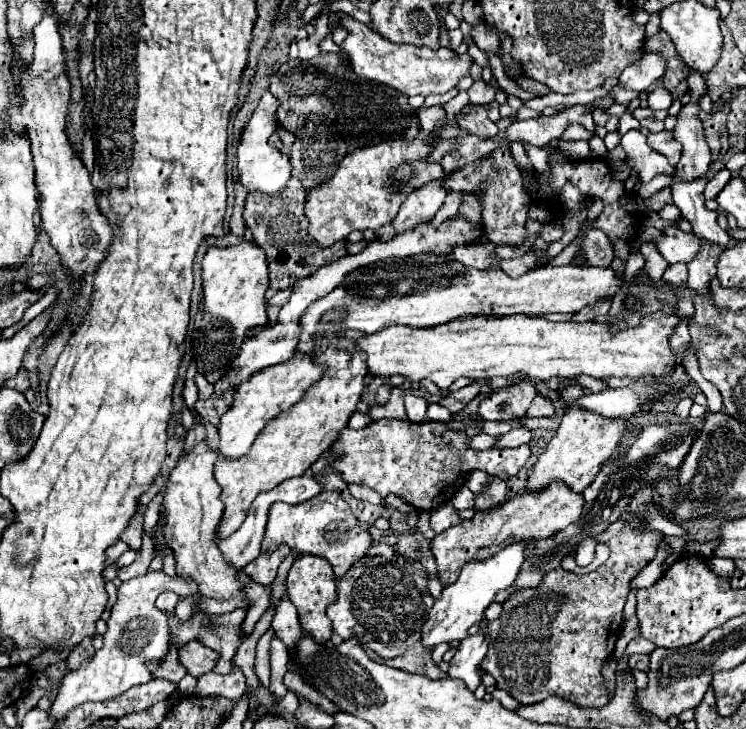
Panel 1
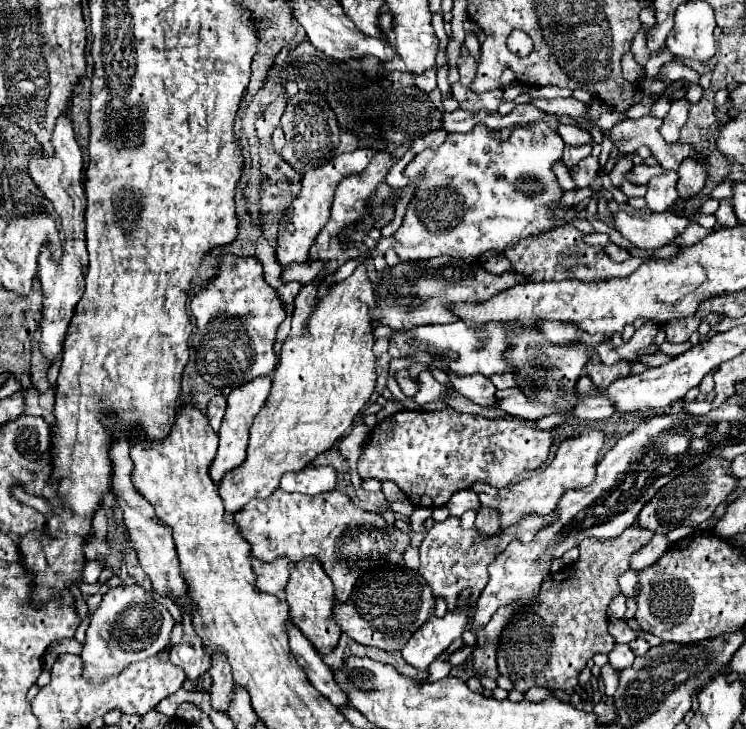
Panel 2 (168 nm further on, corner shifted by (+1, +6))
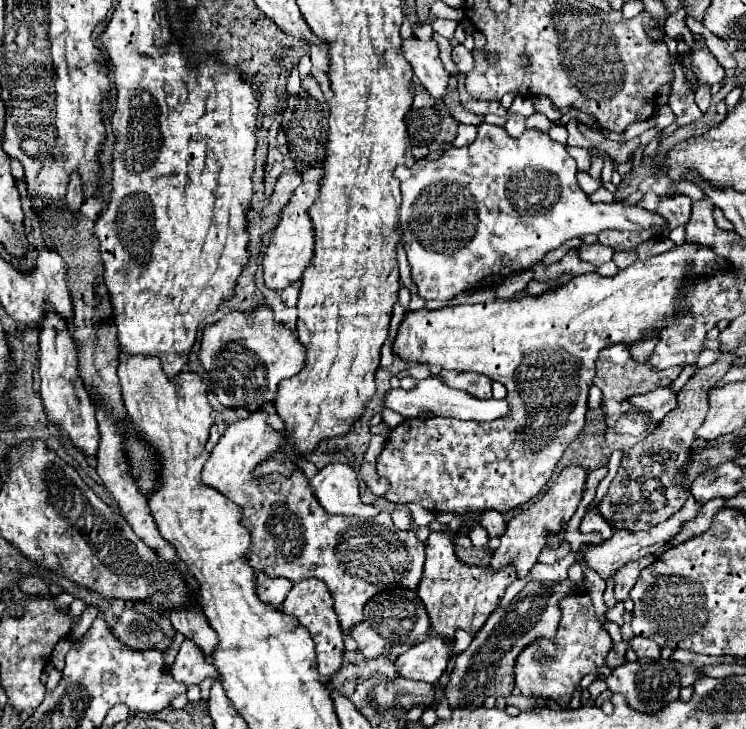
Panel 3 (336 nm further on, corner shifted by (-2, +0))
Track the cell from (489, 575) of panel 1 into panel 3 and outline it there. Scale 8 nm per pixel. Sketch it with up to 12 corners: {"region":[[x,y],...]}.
{"region":[[428,635],[396,657],[406,679],[436,683],[454,643]]}

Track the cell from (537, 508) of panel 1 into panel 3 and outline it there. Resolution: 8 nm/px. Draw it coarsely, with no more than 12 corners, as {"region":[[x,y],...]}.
{"region":[[452,531],[430,533],[418,595],[430,631],[474,635],[514,567],[462,563]]}

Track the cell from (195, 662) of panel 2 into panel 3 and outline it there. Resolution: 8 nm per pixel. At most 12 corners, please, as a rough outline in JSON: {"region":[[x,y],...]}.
{"region":[[184,639],[170,667],[186,685],[218,677],[192,639]]}

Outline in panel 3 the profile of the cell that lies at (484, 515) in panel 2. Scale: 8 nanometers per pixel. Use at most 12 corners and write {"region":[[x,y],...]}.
{"region":[[456,547],[456,557],[472,565],[490,565],[488,547]]}

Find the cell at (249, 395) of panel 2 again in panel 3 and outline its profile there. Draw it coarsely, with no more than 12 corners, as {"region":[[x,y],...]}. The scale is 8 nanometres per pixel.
{"region":[[260,407],[202,481],[240,507],[254,571],[322,579],[348,631],[380,589],[418,587],[424,543],[390,513],[330,515]]}

